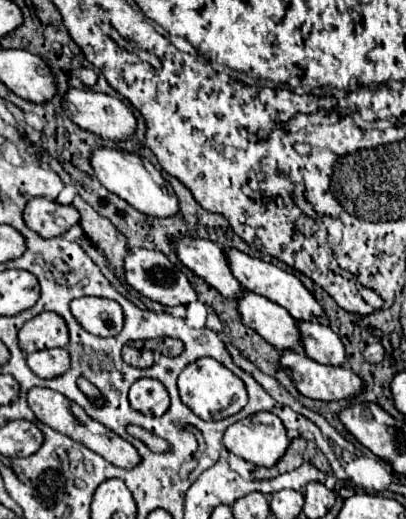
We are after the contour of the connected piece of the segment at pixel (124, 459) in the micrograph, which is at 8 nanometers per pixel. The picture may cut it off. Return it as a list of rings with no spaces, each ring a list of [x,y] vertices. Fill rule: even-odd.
[[[32,387],[26,397],[28,397],[28,407],[34,411],[38,421],[42,421],[48,427],[52,427],[54,431],[68,435],[70,439],[86,445],[88,449],[102,455],[106,461],[114,463],[116,467],[132,469],[140,463],[140,453],[136,453],[136,449],[128,441],[124,441],[122,437],[118,437],[116,433],[112,433],[110,429],[106,429],[104,425],[100,425],[98,421],[88,417],[80,405],[76,405],[74,401],[68,401],[68,397],[64,397],[62,393],[56,393],[52,389],[44,389],[44,387]]]

